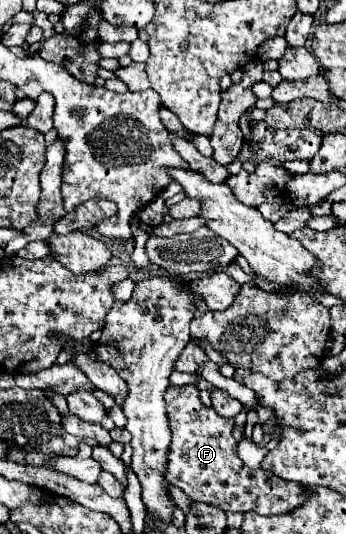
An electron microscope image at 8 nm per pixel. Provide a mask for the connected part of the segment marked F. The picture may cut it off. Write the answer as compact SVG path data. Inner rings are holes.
M172 385L166 391L166 405L172 429L166 477L192 501L202 501L222 511L254 511L258 515L282 515L302 505L306 495L298 483L270 475L266 477L262 469L252 471L242 463L236 455L236 439L232 437L234 419L224 419L212 407L206 407L198 397L196 385Z

